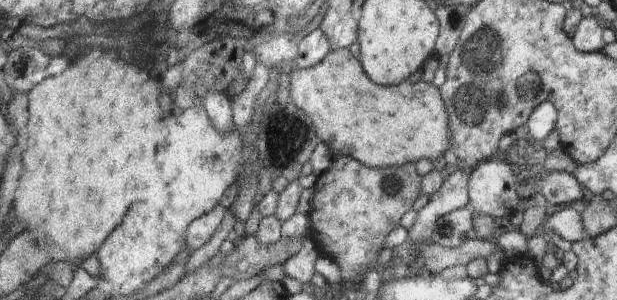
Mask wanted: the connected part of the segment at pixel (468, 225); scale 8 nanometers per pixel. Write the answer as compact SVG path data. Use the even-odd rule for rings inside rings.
M460 208L438 219L431 241L447 248L460 247L468 239L478 239L474 214L470 208Z

